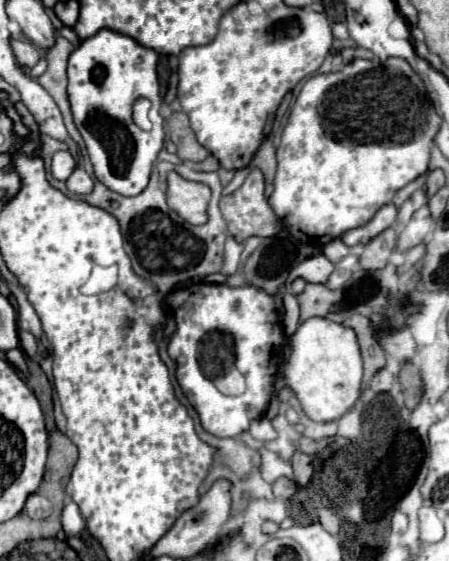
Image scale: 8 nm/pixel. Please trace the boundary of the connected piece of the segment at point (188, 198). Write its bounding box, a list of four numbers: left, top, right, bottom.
[167,172,211,226]

